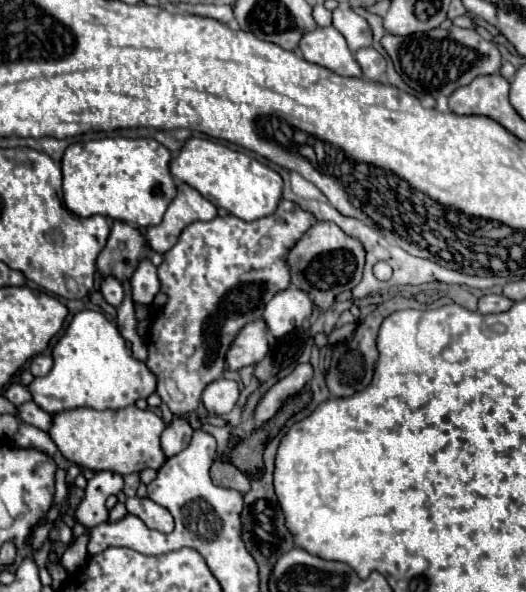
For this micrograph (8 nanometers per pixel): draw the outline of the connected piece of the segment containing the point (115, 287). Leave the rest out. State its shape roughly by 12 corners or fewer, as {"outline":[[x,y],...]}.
{"outline":[[103,278],[101,294],[117,308],[123,300],[123,286],[117,278]]}

